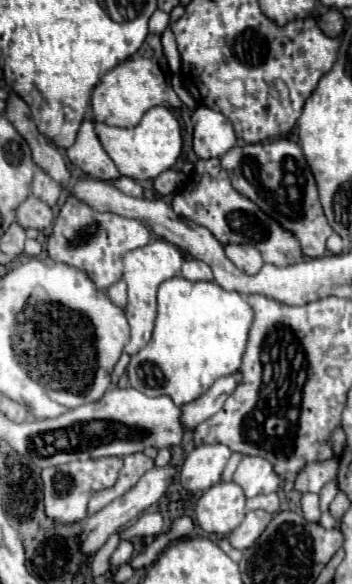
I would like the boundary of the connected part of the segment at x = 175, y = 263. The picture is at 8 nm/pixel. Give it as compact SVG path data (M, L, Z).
M156 239L140 249L128 251L124 255L124 281L128 285L128 305L126 305L126 319L130 325L130 341L124 347L124 351L128 355L138 353L140 349L144 349L144 345L148 345L150 337L152 337L152 329L154 329L154 319L156 319L156 289L160 283L164 283L166 279L172 279L176 275L180 275L180 267L182 267L182 253L176 245L164 241L164 239Z

